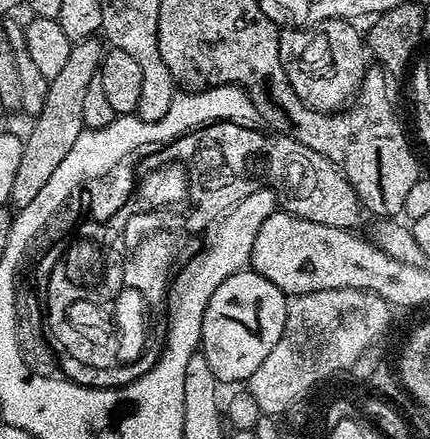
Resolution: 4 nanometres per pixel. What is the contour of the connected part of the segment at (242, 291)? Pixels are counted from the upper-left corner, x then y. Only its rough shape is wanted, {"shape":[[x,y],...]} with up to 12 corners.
{"shape":[[254,270],[211,294],[199,350],[248,381],[283,334],[284,292]]}

